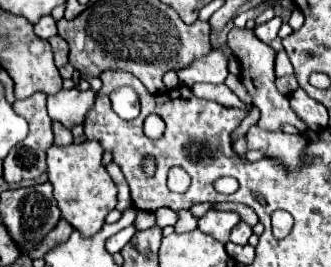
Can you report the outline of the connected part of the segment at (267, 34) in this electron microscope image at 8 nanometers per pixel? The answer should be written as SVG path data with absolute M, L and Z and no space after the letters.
M275 17L275 19L267 21L267 23L261 23L261 25L257 25L257 27L255 27L255 35L257 35L261 41L265 41L265 43L271 43L271 41L277 37L277 31L279 31L279 27L281 27L281 19L279 19L279 17Z

